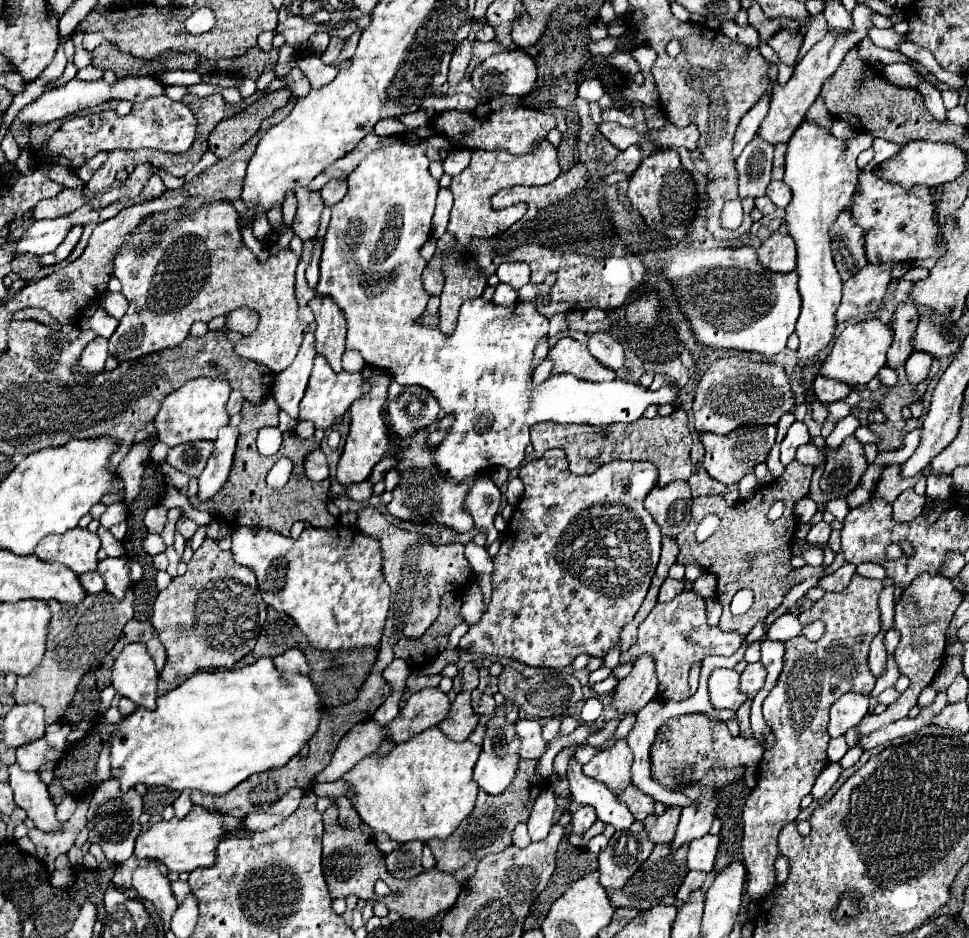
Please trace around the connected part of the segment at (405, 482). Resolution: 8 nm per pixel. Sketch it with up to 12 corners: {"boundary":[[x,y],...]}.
{"boundary":[[427,430],[401,438],[401,480],[387,510],[417,524],[473,528],[465,484],[433,464]]}

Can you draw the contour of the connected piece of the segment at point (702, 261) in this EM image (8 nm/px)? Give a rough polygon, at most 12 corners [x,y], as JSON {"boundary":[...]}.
{"boundary":[[651,250],[697,340],[775,356],[797,272],[757,250]]}

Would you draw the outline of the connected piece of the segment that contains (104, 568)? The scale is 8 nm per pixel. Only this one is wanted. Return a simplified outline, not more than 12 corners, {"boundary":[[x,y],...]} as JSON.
{"boundary":[[105,558],[97,570],[107,592],[123,600],[133,586],[127,558]]}

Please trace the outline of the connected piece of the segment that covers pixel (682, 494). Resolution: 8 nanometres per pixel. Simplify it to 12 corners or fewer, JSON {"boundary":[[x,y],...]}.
{"boundary":[[689,484],[653,488],[645,508],[675,538],[691,520]]}

